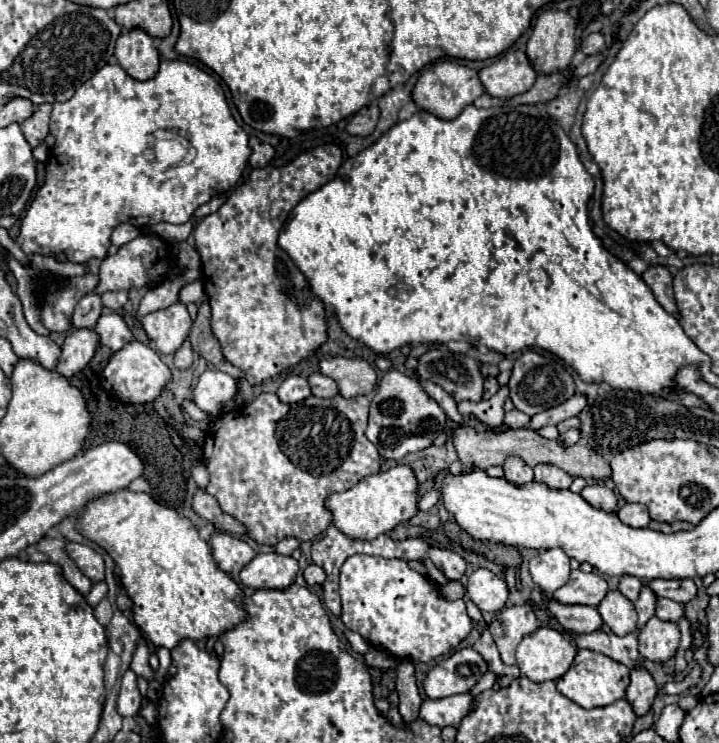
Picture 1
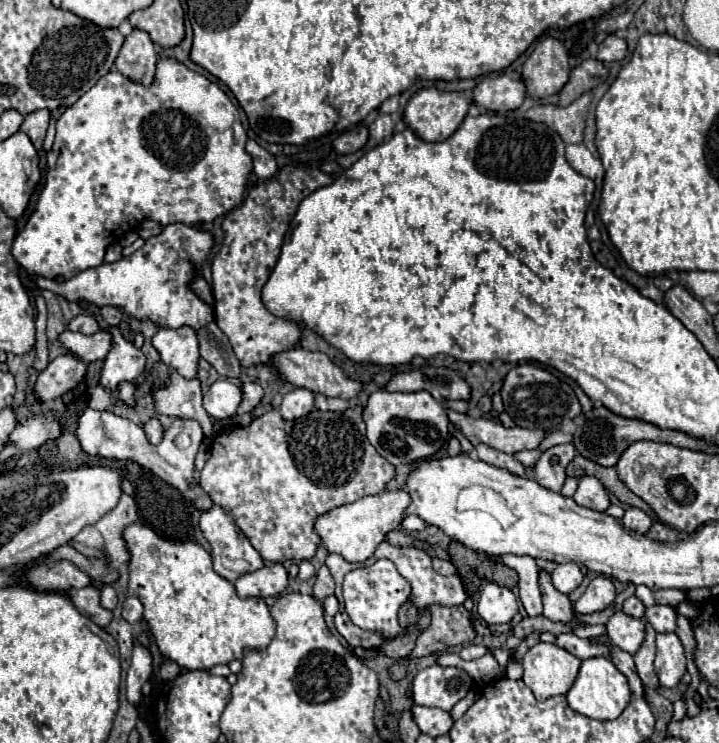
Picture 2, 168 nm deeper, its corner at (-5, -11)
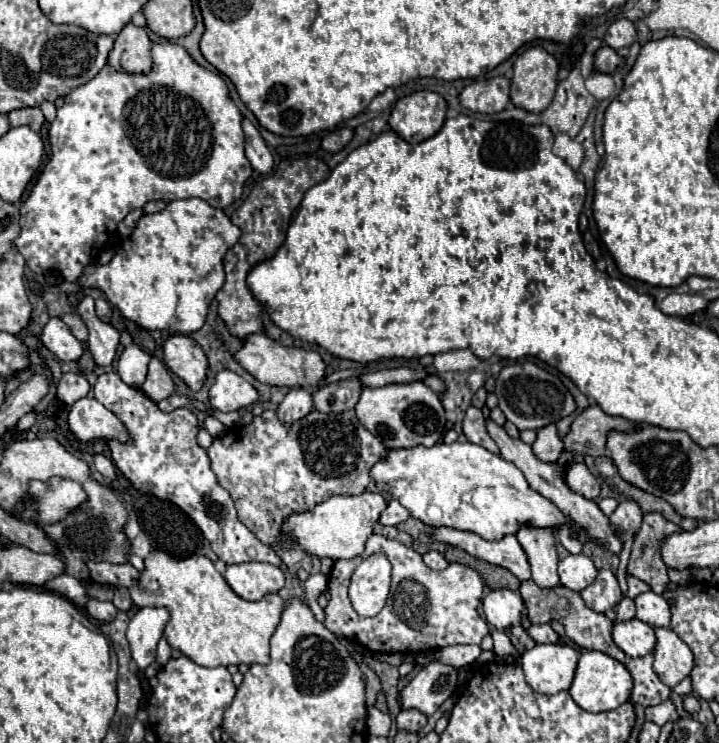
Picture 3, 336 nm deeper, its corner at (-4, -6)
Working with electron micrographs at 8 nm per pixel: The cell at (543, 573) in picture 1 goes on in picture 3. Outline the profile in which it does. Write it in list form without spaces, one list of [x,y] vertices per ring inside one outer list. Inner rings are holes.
[[[569,554],[559,562],[559,578],[563,586],[581,592],[597,578],[597,568],[589,556]]]

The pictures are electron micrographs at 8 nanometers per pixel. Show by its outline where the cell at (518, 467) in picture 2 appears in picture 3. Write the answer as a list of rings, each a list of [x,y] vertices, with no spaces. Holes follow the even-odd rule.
[[[469,406],[467,412],[465,412],[465,418],[463,418],[463,434],[467,436],[469,442],[473,444],[479,444],[483,448],[487,448],[489,452],[497,454],[499,448],[495,446],[493,438],[487,434],[485,430],[485,418],[483,418],[483,412],[475,406]]]

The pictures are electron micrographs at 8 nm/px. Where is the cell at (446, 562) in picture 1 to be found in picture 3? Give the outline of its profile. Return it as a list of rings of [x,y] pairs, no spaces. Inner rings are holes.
[[[429,550],[427,554],[423,554],[423,562],[429,566],[429,568],[433,568],[433,570],[445,570],[449,564],[447,564],[447,560],[439,554],[439,552],[435,552],[435,550]]]

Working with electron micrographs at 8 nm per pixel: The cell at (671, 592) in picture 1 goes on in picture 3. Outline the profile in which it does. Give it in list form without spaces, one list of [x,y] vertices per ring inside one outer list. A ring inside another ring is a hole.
[[[627,574],[627,586],[629,586],[629,590],[627,590],[627,596],[629,596],[629,598],[635,598],[635,596],[639,596],[641,592],[651,590],[649,584],[645,584],[645,582],[641,582],[639,578],[629,576],[629,574]]]

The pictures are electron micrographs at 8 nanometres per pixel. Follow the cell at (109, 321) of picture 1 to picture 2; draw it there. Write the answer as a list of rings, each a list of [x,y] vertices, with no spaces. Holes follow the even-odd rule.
[[[100,329],[94,335],[64,331],[60,335],[60,341],[68,351],[76,353],[86,363],[92,363],[92,361],[98,361],[98,359],[106,359],[108,351],[112,351],[112,335],[108,335],[108,331],[104,331],[104,329]]]

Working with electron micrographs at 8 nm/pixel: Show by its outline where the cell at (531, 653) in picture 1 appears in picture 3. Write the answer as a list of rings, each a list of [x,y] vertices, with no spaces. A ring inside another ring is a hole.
[[[537,644],[521,656],[527,684],[541,694],[569,690],[577,660],[579,652],[569,644]]]

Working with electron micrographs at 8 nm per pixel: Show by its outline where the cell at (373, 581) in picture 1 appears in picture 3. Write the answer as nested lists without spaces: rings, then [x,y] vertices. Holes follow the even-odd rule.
[[[373,554],[363,560],[353,576],[349,586],[349,598],[357,614],[375,616],[387,600],[391,582],[391,564],[383,554]]]

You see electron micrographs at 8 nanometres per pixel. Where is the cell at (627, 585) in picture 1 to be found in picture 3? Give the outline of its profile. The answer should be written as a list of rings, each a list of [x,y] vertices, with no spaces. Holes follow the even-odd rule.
[[[625,596],[625,598],[617,604],[615,614],[617,614],[617,622],[635,618],[635,602],[633,602],[633,598],[627,598],[627,596]]]

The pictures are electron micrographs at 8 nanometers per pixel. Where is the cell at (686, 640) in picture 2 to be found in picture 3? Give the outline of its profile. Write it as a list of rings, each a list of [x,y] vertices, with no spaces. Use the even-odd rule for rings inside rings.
[[[649,512],[643,516],[643,524],[635,534],[635,544],[631,550],[627,572],[647,582],[655,594],[661,594],[667,588],[667,566],[661,560],[659,546],[663,538],[679,532],[681,528],[669,520],[665,520],[657,512]]]

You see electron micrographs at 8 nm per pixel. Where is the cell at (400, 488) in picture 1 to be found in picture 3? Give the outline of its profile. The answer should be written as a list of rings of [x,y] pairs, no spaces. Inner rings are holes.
[[[363,492],[359,496],[331,496],[313,510],[289,514],[281,526],[283,536],[289,536],[307,554],[317,558],[355,558],[363,552],[367,538],[373,534],[373,526],[379,514],[387,508],[387,500],[379,492]]]

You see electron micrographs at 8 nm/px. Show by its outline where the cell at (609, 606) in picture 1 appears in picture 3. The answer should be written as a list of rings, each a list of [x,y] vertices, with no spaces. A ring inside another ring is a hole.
[[[637,618],[627,622],[615,622],[613,640],[629,658],[641,658],[653,654],[657,642],[653,628]]]

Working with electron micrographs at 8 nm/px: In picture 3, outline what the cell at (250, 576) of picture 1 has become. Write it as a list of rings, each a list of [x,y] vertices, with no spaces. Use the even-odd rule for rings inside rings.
[[[267,562],[229,564],[223,578],[243,600],[261,600],[269,592],[279,592],[285,584],[281,568]]]

